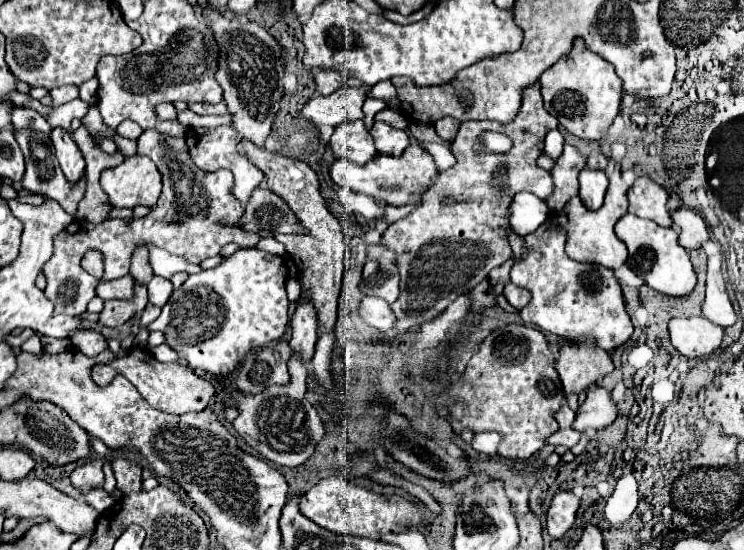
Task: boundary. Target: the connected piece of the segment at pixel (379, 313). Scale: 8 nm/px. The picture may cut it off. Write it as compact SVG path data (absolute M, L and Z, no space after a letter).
M364 296L360 302L360 316L366 324L378 328L378 330L392 330L396 324L396 316L386 300L380 300L378 296Z

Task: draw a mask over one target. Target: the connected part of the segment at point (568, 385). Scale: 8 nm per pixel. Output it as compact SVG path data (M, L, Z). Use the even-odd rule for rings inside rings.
M566 342L556 360L556 372L564 384L566 394L580 394L596 384L600 374L610 374L614 370L610 354L592 348L592 344Z

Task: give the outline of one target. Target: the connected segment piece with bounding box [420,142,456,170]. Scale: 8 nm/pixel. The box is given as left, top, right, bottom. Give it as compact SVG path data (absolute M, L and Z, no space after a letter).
M420 142L420 146L424 146L426 152L434 156L434 162L436 162L438 170L446 170L452 164L456 164L456 158L454 158L452 150L448 146L444 146L444 144L438 144L438 142Z

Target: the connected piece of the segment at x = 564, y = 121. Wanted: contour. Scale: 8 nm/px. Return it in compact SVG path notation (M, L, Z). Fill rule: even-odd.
M576 40L574 50L558 60L552 68L548 68L540 76L544 108L574 136L586 140L600 140L614 118L620 112L620 98L622 98L622 80L616 76L612 64L588 52L582 40Z

